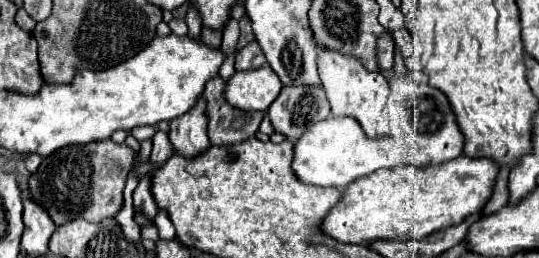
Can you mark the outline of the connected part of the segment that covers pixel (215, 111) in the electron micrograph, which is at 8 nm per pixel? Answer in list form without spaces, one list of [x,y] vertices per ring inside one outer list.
[[[220,76],[206,82],[206,114],[208,114],[208,138],[212,144],[238,144],[252,138],[266,112],[244,112],[226,104],[222,96],[224,80]]]

